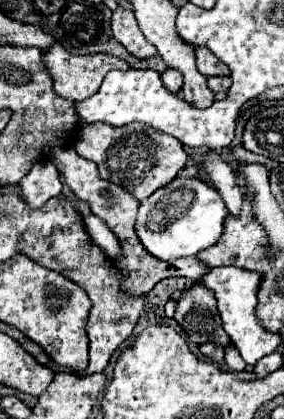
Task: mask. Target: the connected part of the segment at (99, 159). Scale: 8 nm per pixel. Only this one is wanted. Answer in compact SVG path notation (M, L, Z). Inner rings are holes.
M104 122L88 124L82 128L74 148L82 158L92 160L98 166L102 180L122 186L140 202L172 182L188 160L188 154L176 138L140 122L128 126L110 126Z

